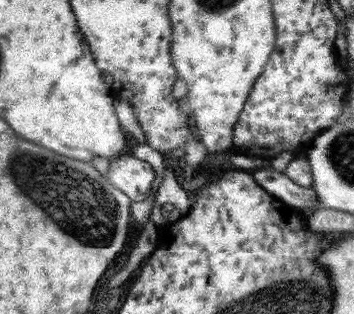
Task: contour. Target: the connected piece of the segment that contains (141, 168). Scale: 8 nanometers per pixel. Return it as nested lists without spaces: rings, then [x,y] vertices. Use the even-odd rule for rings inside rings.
[[[128,153],[110,159],[107,176],[110,184],[127,194],[132,202],[142,202],[148,198],[156,174],[150,164]]]

